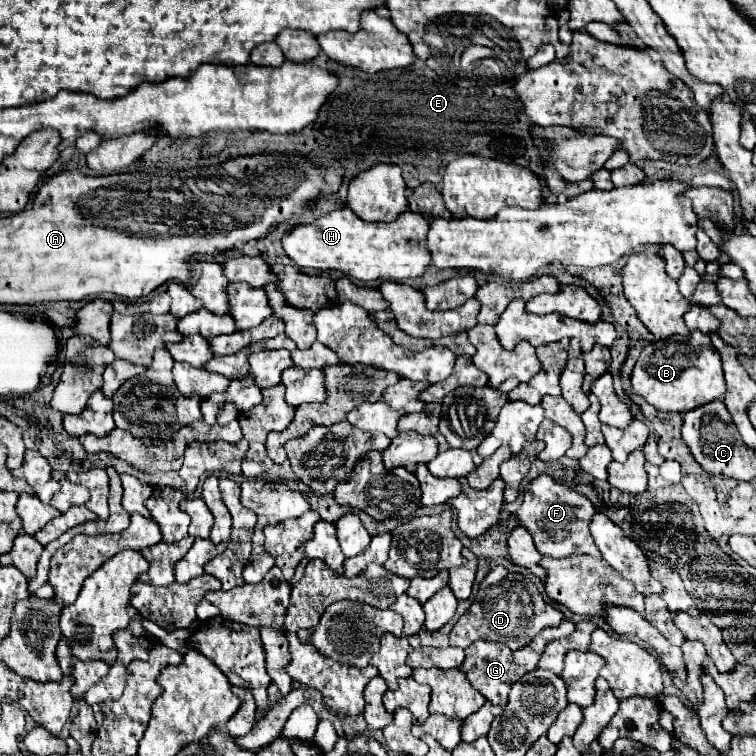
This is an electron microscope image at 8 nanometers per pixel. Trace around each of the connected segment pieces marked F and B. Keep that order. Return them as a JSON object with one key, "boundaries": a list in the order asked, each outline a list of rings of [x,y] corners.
{"boundaries":[[[[537,476],[527,488],[523,496],[523,504],[517,510],[519,522],[531,532],[537,550],[543,556],[551,558],[567,558],[567,556],[593,556],[601,558],[601,552],[589,532],[589,522],[597,514],[595,506],[579,492],[557,484],[551,476]]],[[[693,330],[689,336],[661,338],[645,346],[631,372],[631,386],[661,412],[689,412],[725,394],[721,358],[713,350],[709,336],[699,330]]]]}

